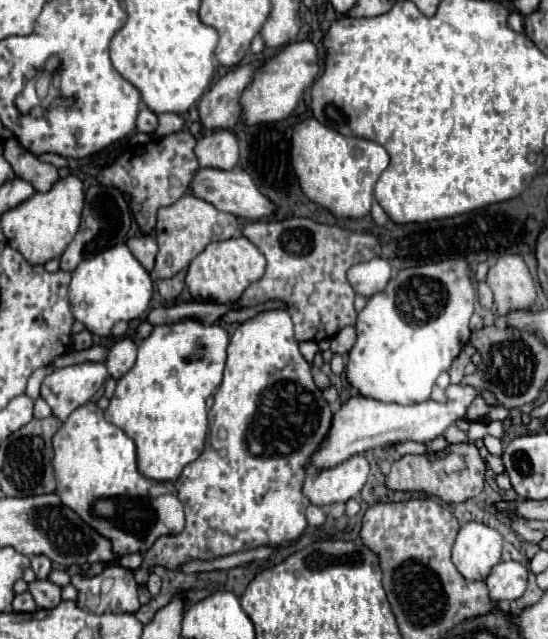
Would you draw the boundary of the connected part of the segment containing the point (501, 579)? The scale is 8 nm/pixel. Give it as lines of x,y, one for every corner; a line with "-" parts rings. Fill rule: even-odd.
502,561
490,571
484,583
492,601
518,599
528,585
528,567
518,561

